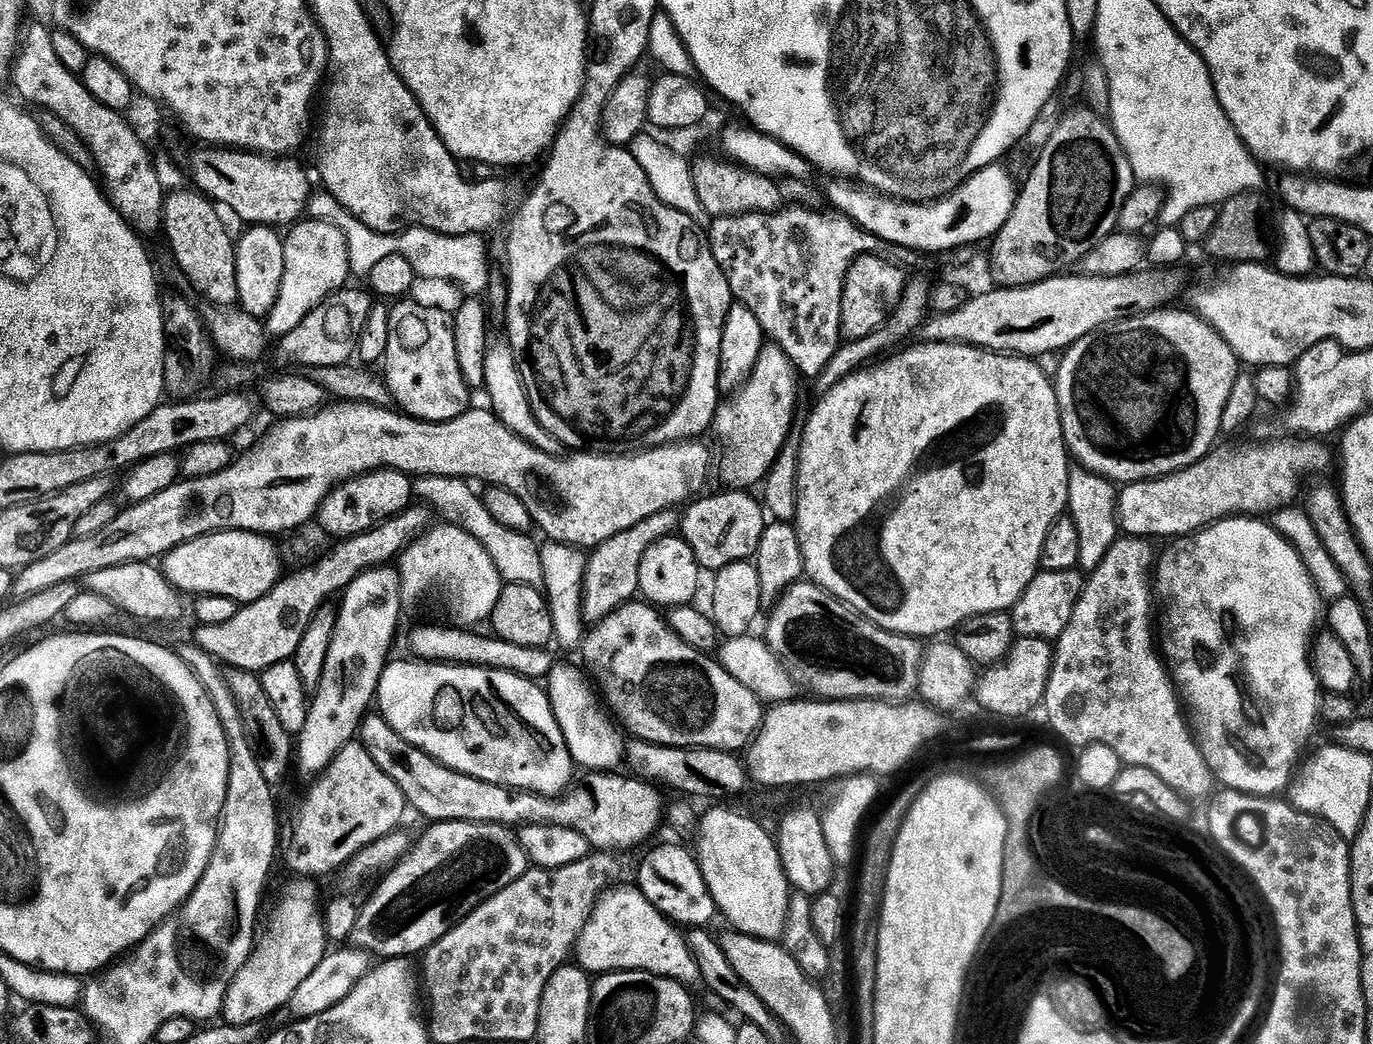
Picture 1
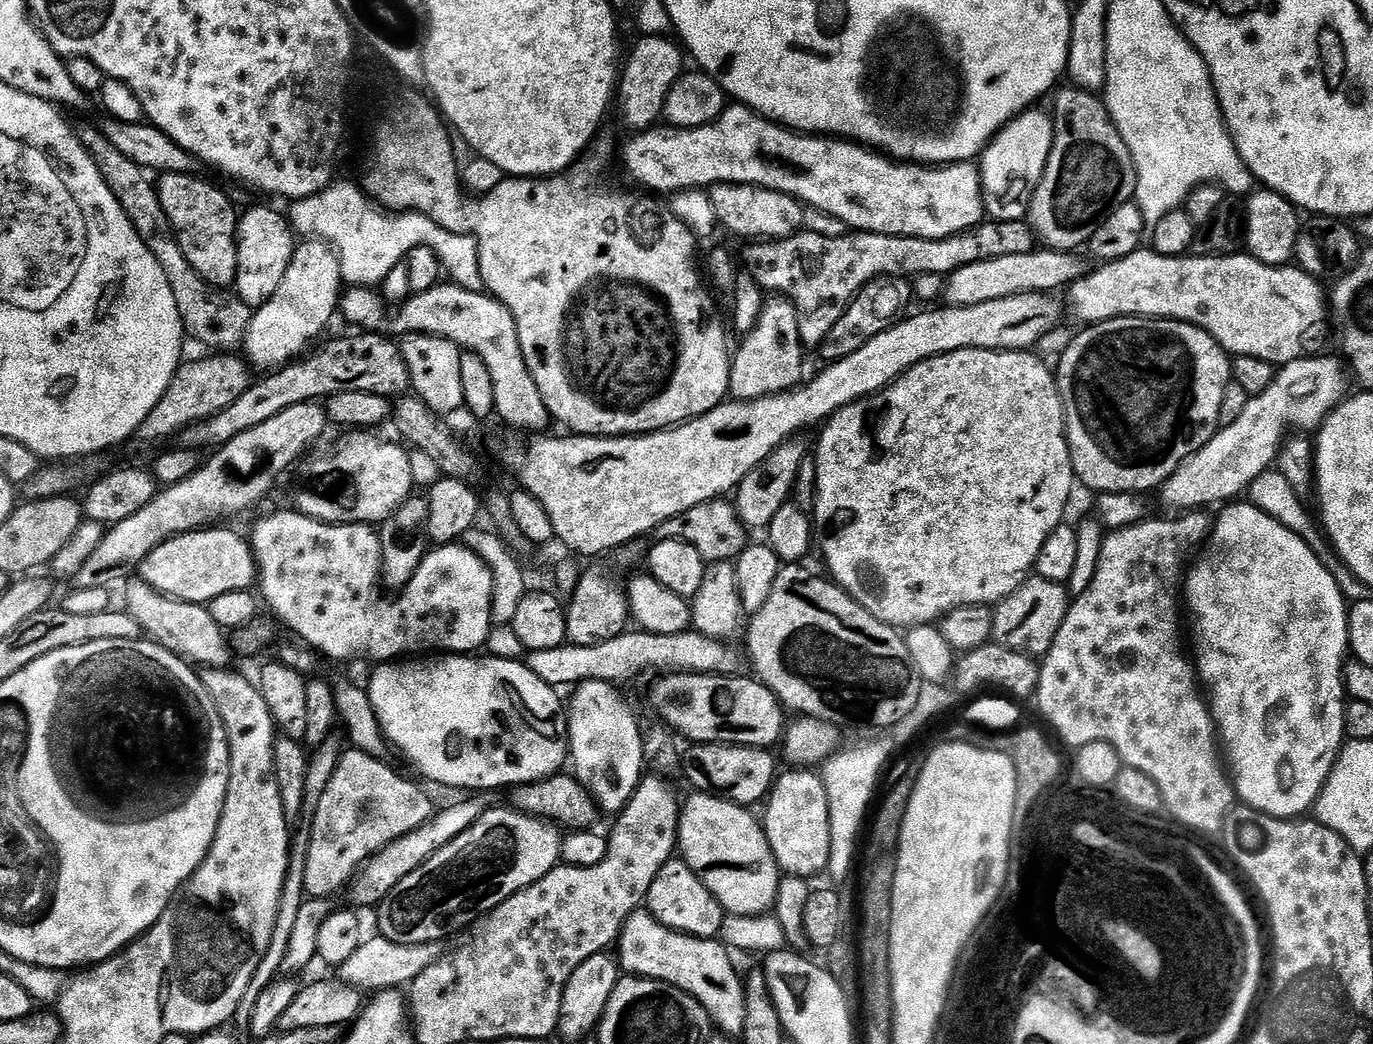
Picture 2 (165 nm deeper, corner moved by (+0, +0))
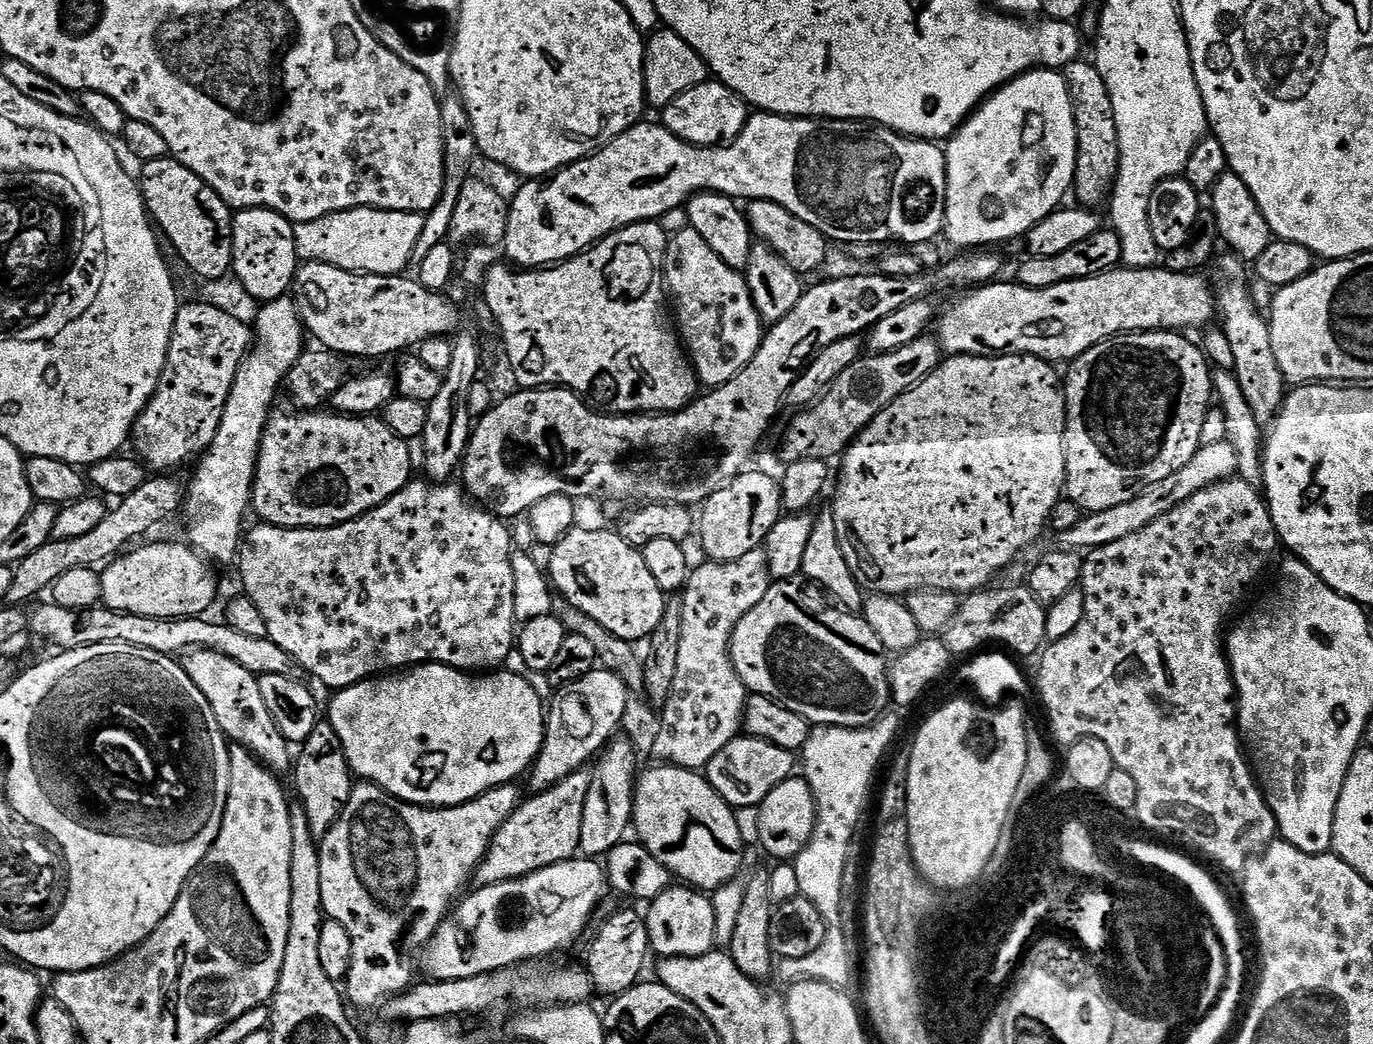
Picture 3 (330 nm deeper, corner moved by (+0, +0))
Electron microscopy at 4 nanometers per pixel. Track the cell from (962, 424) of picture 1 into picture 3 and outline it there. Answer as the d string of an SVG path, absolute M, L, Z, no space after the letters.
M985 354L982 356L957 356L949 355L947 358L941 359L939 366L929 374L925 380L918 382L909 392L904 392L894 402L890 402L890 406L886 406L882 410L882 414L878 414L873 418L859 434L856 435L847 448L842 453L840 464L840 481L836 484L836 497L832 500L832 509L830 515L832 524L838 530L838 542L840 549L844 555L844 560L850 566L850 570L854 574L856 581L860 583L860 587L872 594L879 594L889 598L904 598L917 590L939 590L942 592L955 592L957 594L967 594L969 592L981 591L993 583L992 580L1000 571L1007 569L1009 565L1016 559L1015 556L1039 534L1043 528L1052 519L1052 511L1057 502L1062 499L1062 493L1066 488L1066 450L1064 449L1064 427L1066 426L1066 406L1064 405L1064 390L1062 387L1061 377L1056 377L1056 372L1051 363L1047 360L1039 360L1036 356L1009 356L1007 354Z

